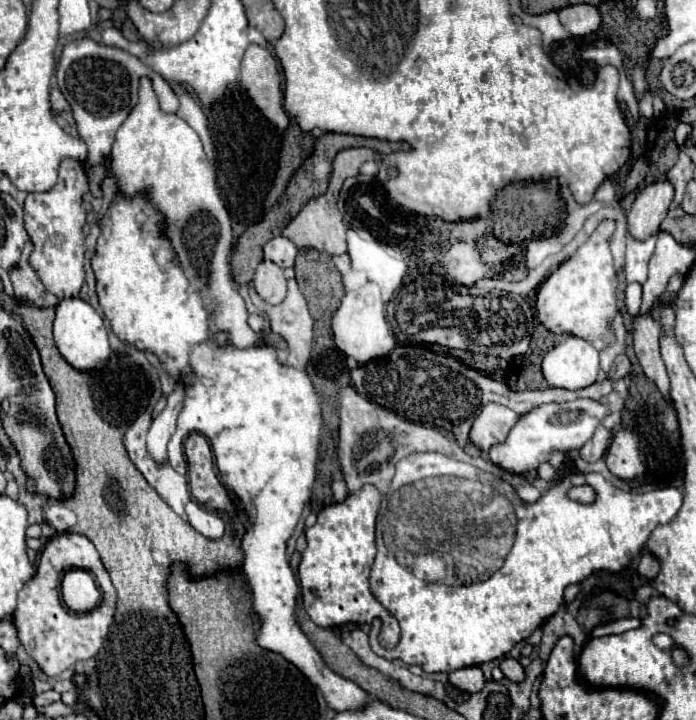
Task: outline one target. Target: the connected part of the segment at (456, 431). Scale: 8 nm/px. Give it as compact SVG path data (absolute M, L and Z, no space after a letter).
M397 345L391 353L387 353L385 357L373 359L357 369L351 371L351 379L355 389L379 403L385 409L395 411L397 415L401 415L407 421L413 423L429 423L433 427L443 427L447 431L451 431L457 437L457 443L461 447L465 447L469 443L469 429L479 413L479 409L483 405L487 405L489 401L501 403L517 413L527 413L529 409L543 405L543 403L561 403L561 401L573 401L579 397L589 397L589 399L603 399L605 395L609 395L615 387L617 381L625 379L629 373L629 359L627 353L621 353L615 357L613 361L613 369L609 371L609 377L605 381L595 381L593 385L585 387L585 389L577 389L577 391L567 391L567 389L557 389L557 387L549 387L543 391L511 391L505 383L499 383L475 369L469 369L467 365L461 365L457 359L453 357L445 357L445 355L437 355L421 345Z

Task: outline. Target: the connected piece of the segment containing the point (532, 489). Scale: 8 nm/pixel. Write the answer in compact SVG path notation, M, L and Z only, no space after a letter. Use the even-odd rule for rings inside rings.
M519 485L517 487L517 495L523 499L523 501L527 501L527 503L533 503L533 501L537 501L539 497L541 497L541 491L535 487L535 485Z

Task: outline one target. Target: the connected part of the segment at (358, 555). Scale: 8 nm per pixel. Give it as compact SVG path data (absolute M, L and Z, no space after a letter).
M365 485L357 493L351 493L343 503L325 507L317 515L317 523L305 529L307 549L301 553L299 583L303 607L319 627L331 629L345 623L369 625L375 617L381 617L383 625L389 625L389 637L381 639L381 645L391 649L399 641L399 625L369 589L369 569L377 553L375 519L379 513L379 503L379 491L373 485Z

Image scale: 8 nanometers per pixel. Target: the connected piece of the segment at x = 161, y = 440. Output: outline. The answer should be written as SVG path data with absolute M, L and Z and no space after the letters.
M177 385L173 393L167 397L167 407L151 423L147 435L147 449L149 449L149 457L153 457L153 461L157 463L167 461L167 443L175 433L175 421L183 407L183 395L185 395L183 387Z

